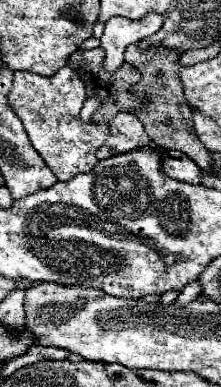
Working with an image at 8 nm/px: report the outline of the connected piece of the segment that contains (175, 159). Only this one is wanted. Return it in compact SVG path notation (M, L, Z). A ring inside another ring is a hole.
M170 150L162 162L162 170L180 182L188 182L188 184L200 184L202 178L202 170L186 156L180 154L178 150Z

